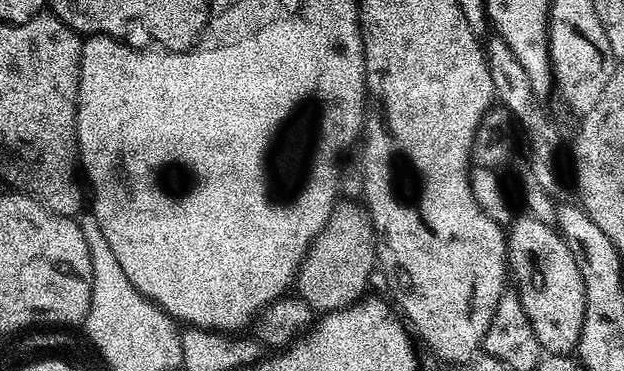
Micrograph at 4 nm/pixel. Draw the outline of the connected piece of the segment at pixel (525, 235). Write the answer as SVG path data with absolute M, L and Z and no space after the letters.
M529 213L522 215L509 226L506 237L509 274L513 280L516 278L515 288L541 350L551 355L571 354L580 340L585 321L586 293L580 269L563 236L551 224L540 222Z

